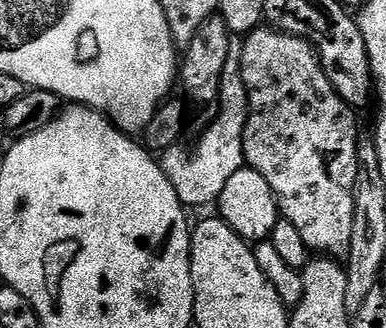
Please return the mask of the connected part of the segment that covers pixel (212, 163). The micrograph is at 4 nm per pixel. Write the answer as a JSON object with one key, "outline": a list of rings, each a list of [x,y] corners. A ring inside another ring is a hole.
{"outline":[[[236,57],[226,65],[220,102],[215,112],[216,120],[205,129],[204,136],[196,143],[196,148],[187,151],[184,145],[177,145],[163,152],[164,171],[170,177],[178,197],[189,209],[204,207],[207,203],[215,204],[222,189],[226,189],[226,181],[230,181],[230,177],[234,177],[234,173],[238,173],[241,167],[245,166],[244,130],[248,125],[250,89],[244,84],[244,78],[240,75],[240,65],[239,58]]]}

